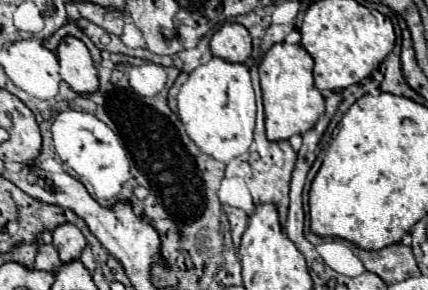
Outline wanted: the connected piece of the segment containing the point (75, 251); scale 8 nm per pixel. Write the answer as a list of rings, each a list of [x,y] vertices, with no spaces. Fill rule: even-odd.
[[[63,223],[53,231],[53,247],[59,251],[59,257],[63,263],[71,263],[79,259],[85,245],[87,241],[83,233],[71,223]]]

